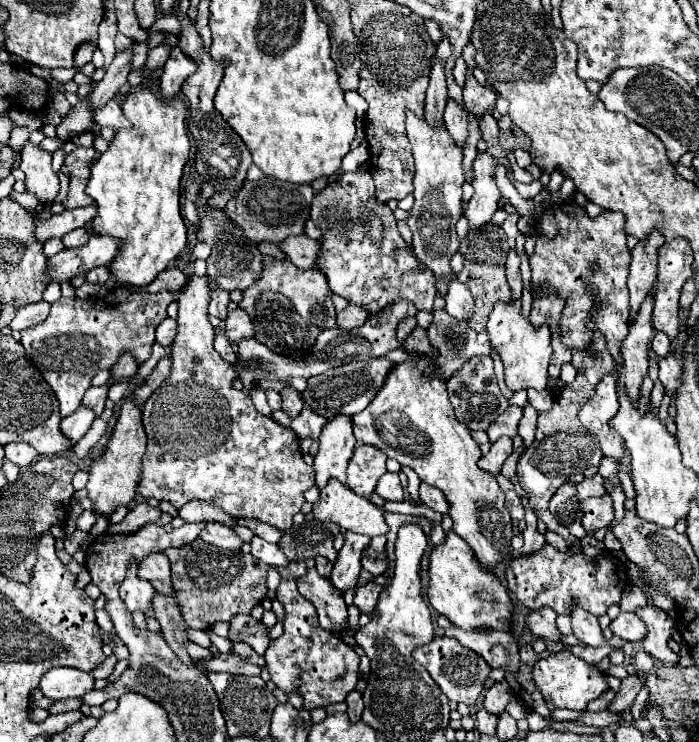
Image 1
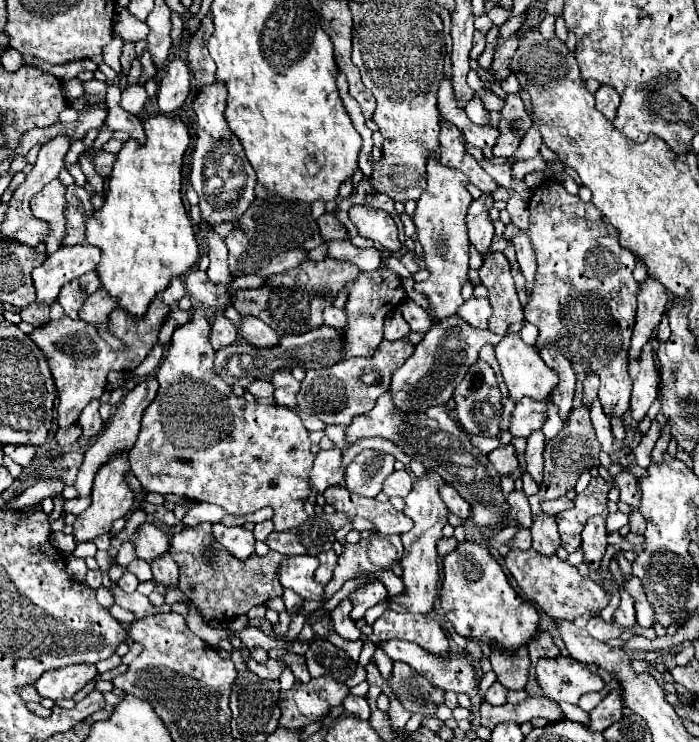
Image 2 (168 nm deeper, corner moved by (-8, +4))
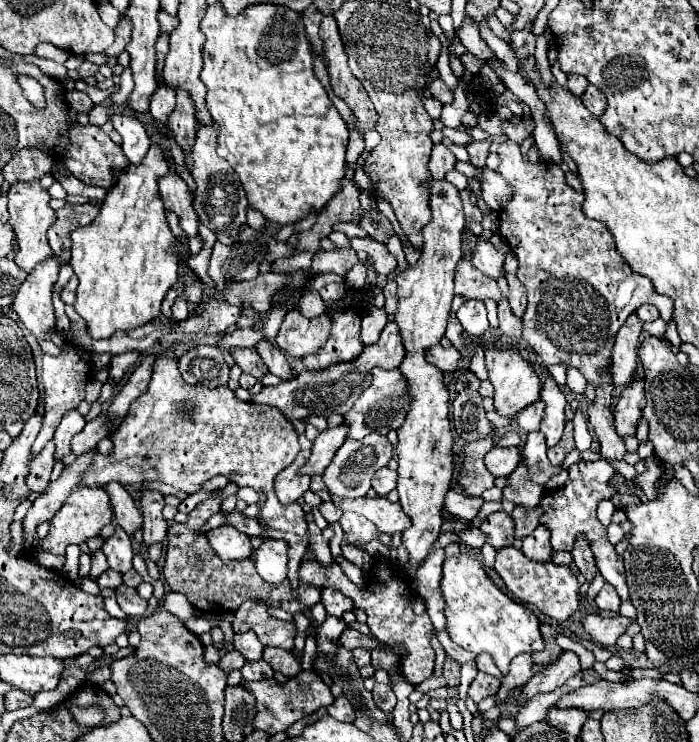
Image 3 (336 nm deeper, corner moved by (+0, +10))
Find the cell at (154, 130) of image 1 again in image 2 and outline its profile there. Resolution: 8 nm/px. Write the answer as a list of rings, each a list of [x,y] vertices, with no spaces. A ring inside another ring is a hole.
[[[156,115],[142,121],[146,131],[146,141],[136,143],[136,139],[128,139],[120,153],[116,155],[116,163],[112,167],[110,177],[106,179],[108,189],[104,193],[104,207],[94,213],[96,221],[88,221],[86,225],[86,241],[102,249],[102,259],[96,267],[102,287],[112,295],[120,297],[120,307],[132,315],[144,315],[150,301],[162,293],[174,275],[184,275],[198,261],[198,241],[194,233],[194,225],[184,209],[180,187],[182,187],[182,159],[186,149],[190,147],[190,133],[186,123],[180,117]]]

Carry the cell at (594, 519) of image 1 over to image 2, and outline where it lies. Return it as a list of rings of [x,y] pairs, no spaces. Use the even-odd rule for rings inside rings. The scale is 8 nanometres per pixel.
[[[596,515],[596,517],[588,519],[588,523],[582,531],[582,549],[584,549],[584,557],[586,557],[586,563],[588,563],[590,569],[598,571],[606,547],[608,547],[606,519]]]

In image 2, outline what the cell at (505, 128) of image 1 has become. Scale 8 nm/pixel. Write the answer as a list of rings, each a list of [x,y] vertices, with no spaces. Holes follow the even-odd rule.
[[[516,93],[508,95],[506,105],[500,111],[500,121],[498,121],[500,137],[494,145],[494,155],[496,157],[512,157],[516,153],[522,137],[530,129],[530,125],[532,125],[532,121],[524,109],[520,95],[516,95]]]

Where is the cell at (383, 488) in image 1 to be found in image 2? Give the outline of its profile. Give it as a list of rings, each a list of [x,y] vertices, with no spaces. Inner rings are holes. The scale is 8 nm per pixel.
[[[394,471],[384,481],[384,493],[388,497],[406,497],[408,491],[412,491],[412,477],[408,471]]]

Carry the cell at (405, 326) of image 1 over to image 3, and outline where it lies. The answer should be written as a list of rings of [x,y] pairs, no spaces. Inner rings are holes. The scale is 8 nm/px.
[[[368,305],[362,309],[362,331],[360,331],[360,341],[364,341],[364,345],[374,345],[380,337],[380,331],[384,329],[386,321],[386,311],[378,309],[374,305]]]

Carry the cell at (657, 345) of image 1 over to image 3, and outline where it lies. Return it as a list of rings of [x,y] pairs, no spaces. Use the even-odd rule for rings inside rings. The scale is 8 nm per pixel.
[[[640,305],[640,307],[636,309],[636,315],[638,315],[642,321],[654,321],[654,319],[660,317],[660,313],[658,313],[658,309],[656,309],[654,305]]]

